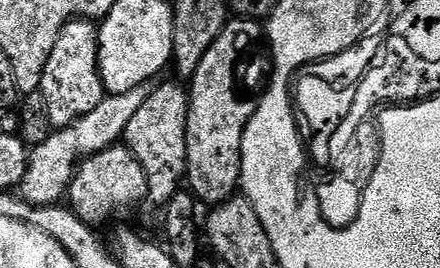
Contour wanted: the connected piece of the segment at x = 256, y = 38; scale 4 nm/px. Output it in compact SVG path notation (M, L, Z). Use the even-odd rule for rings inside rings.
M247 18L227 21L212 48L204 52L200 68L189 79L190 111L186 117L186 177L189 193L199 203L217 204L235 197L242 180L242 141L250 117L260 105L246 87L246 73L258 62L258 50L267 41L262 22Z

